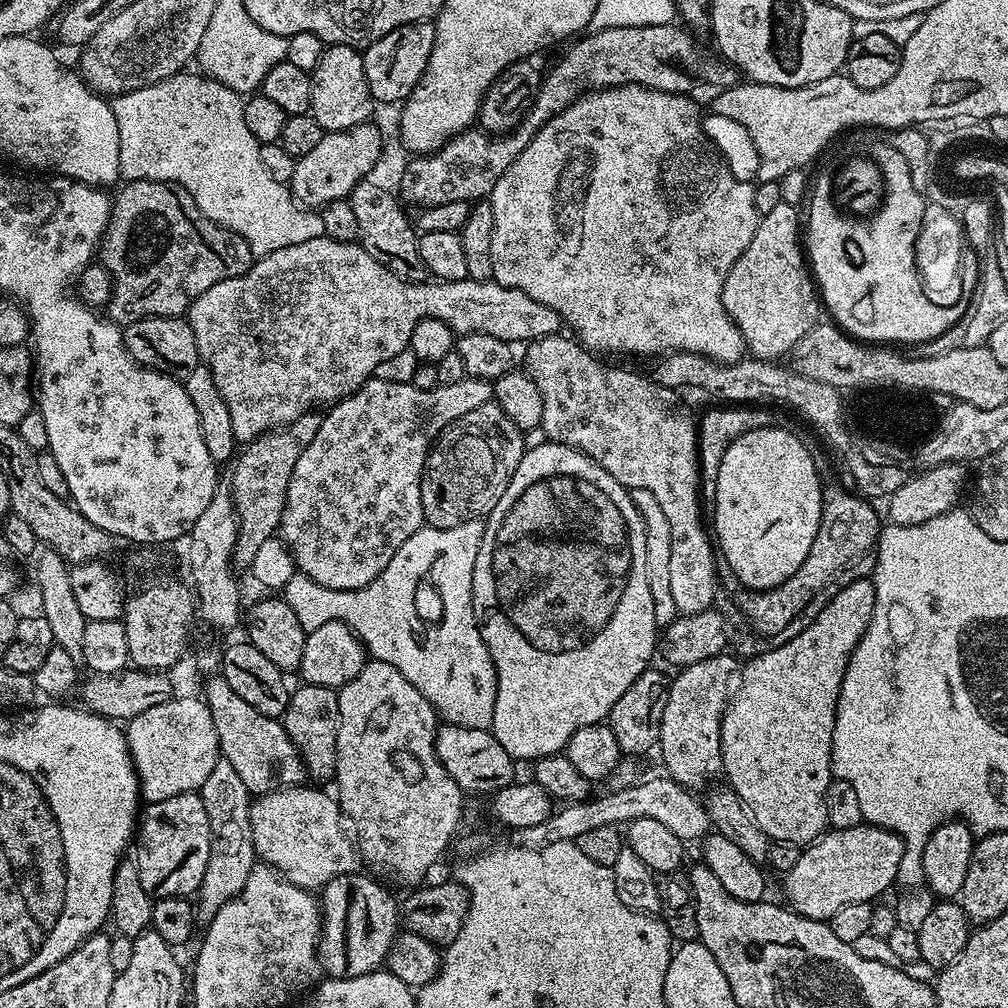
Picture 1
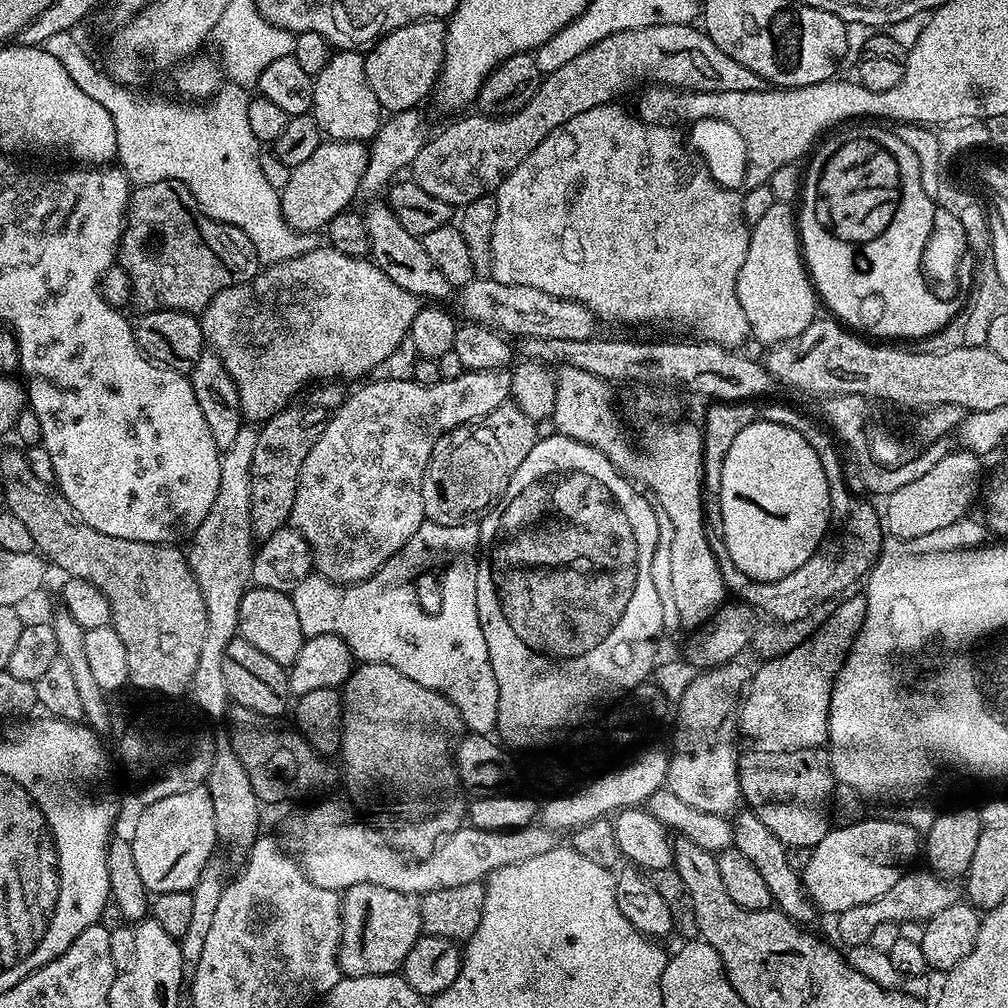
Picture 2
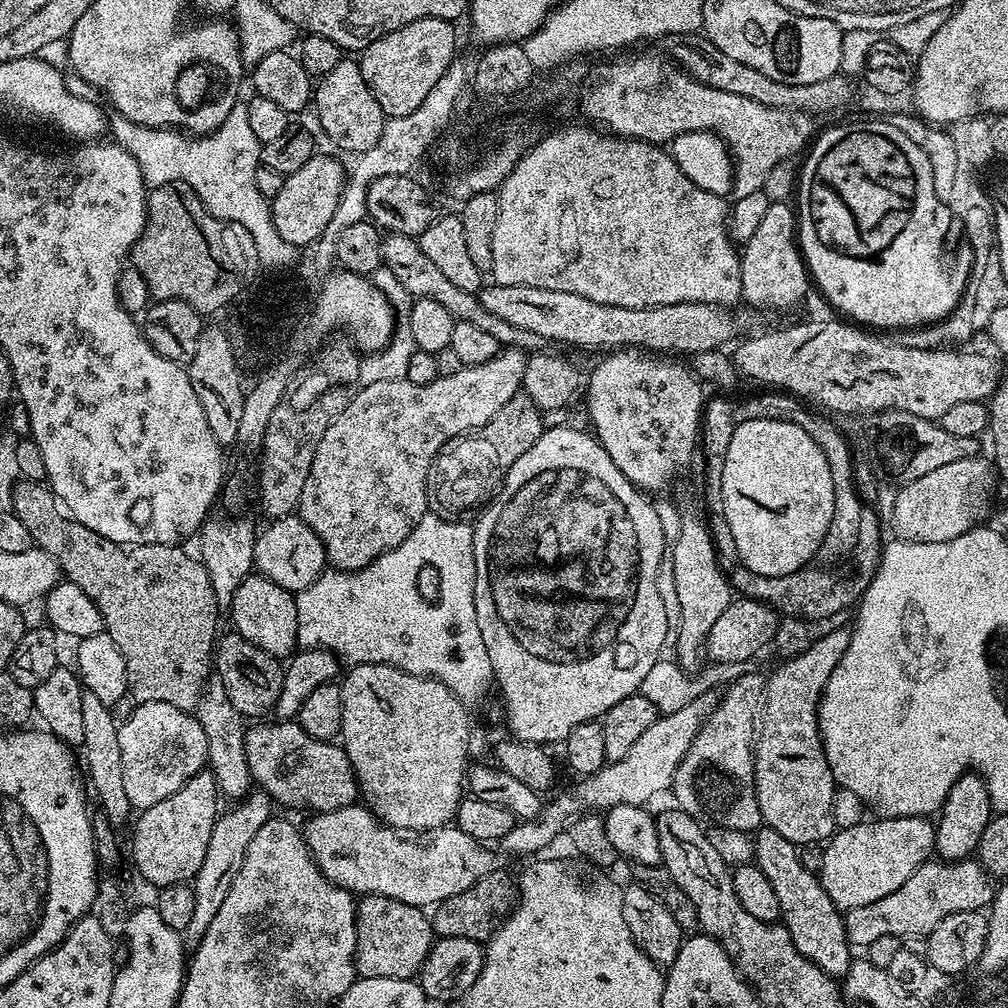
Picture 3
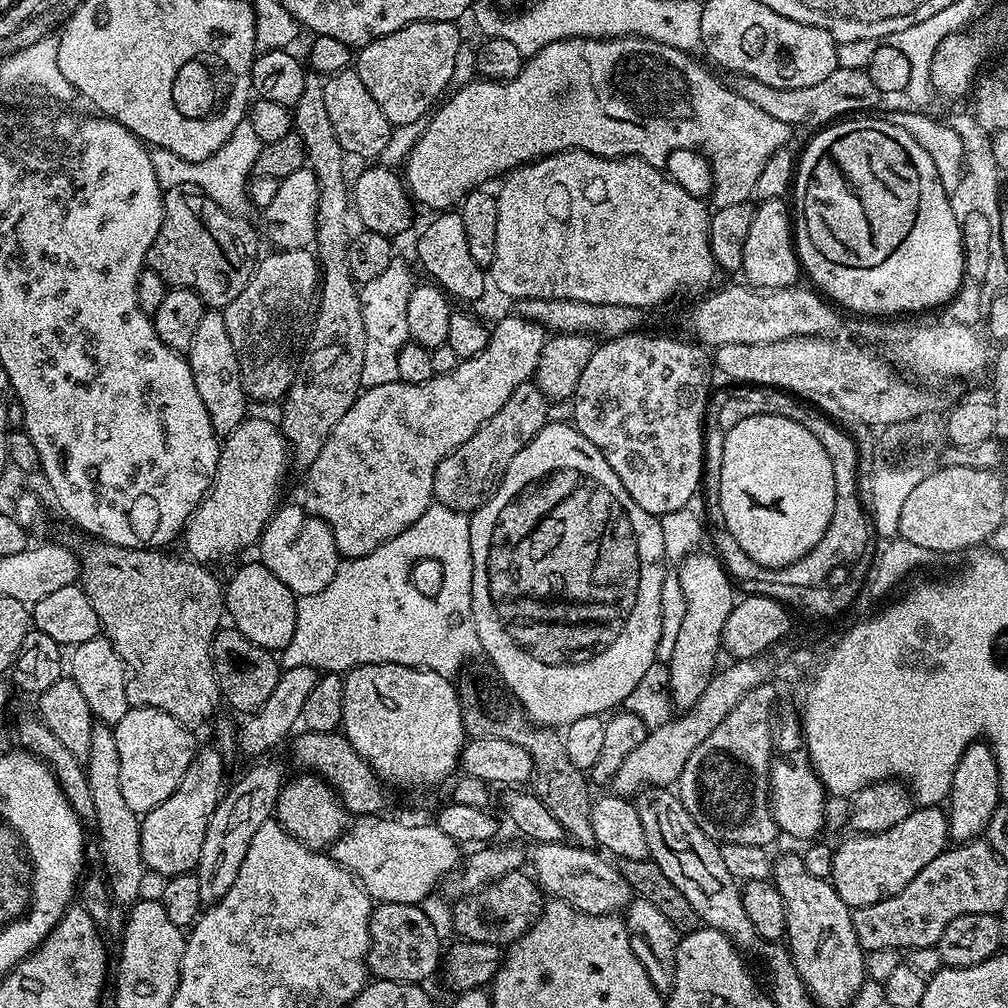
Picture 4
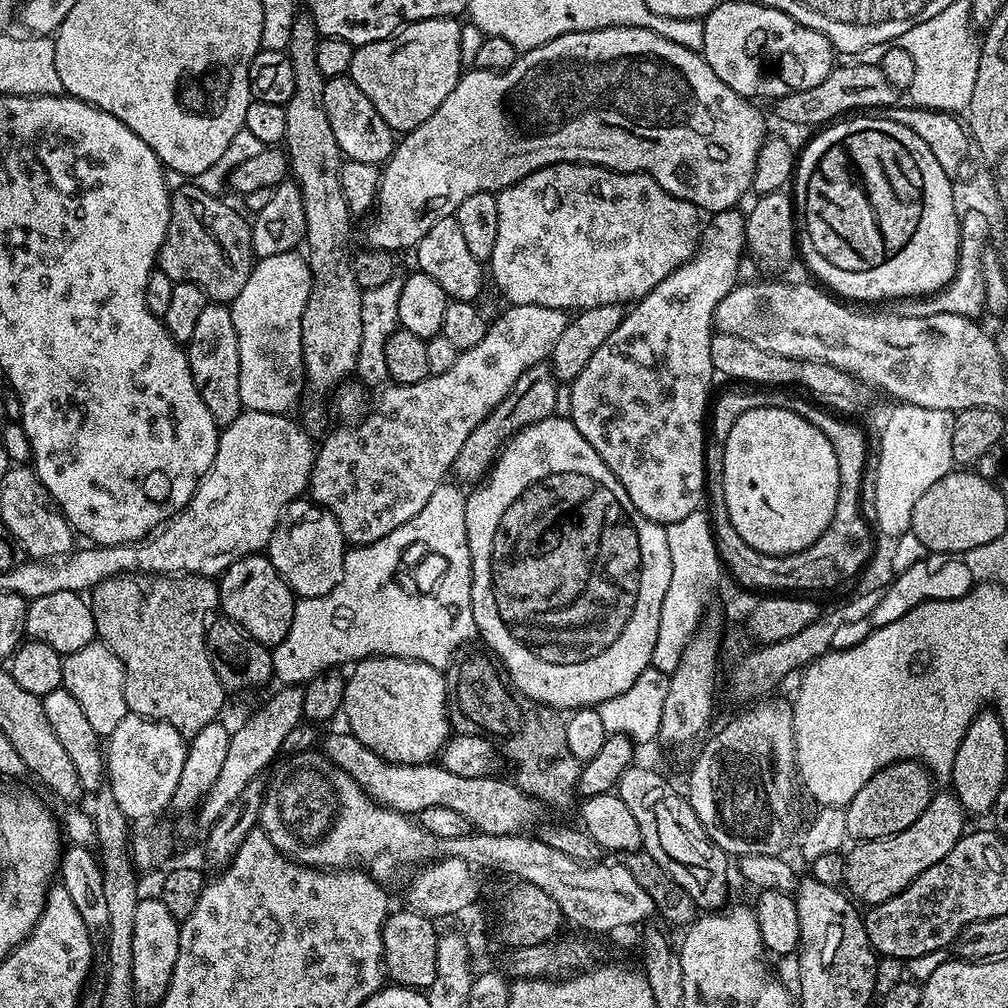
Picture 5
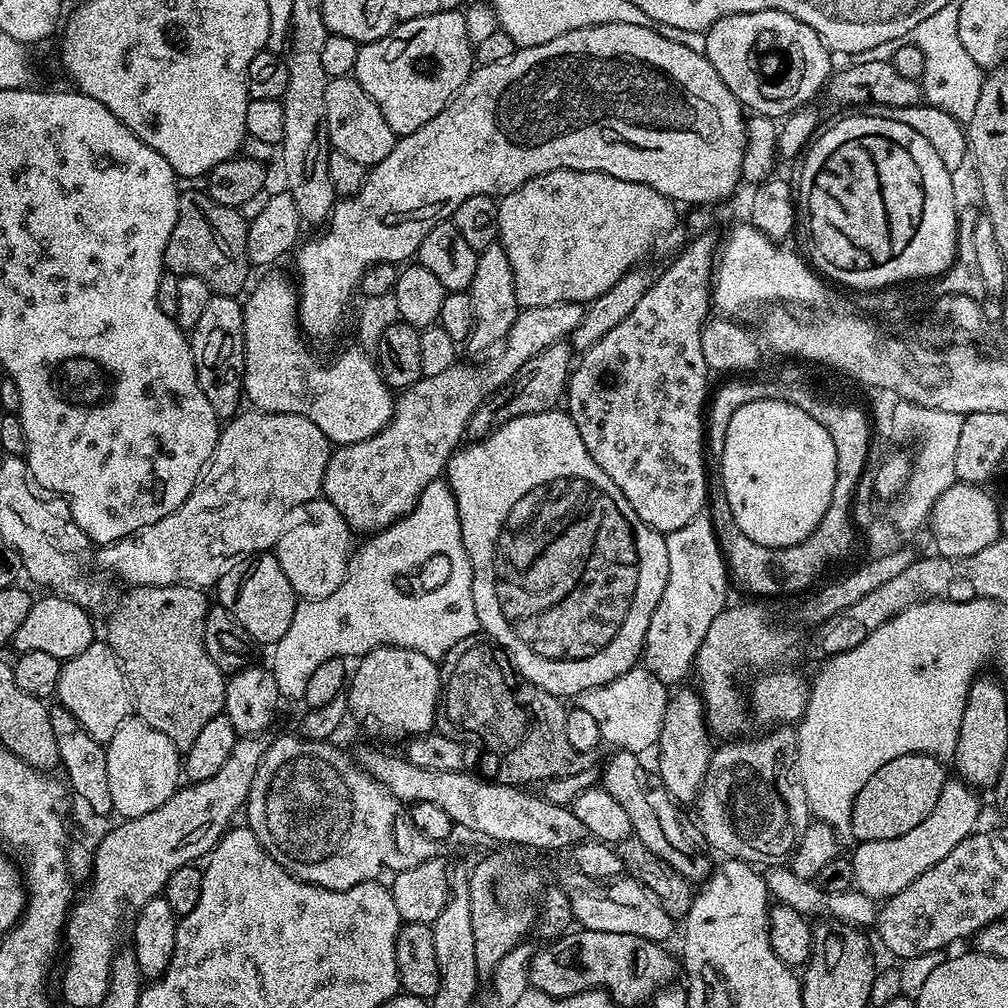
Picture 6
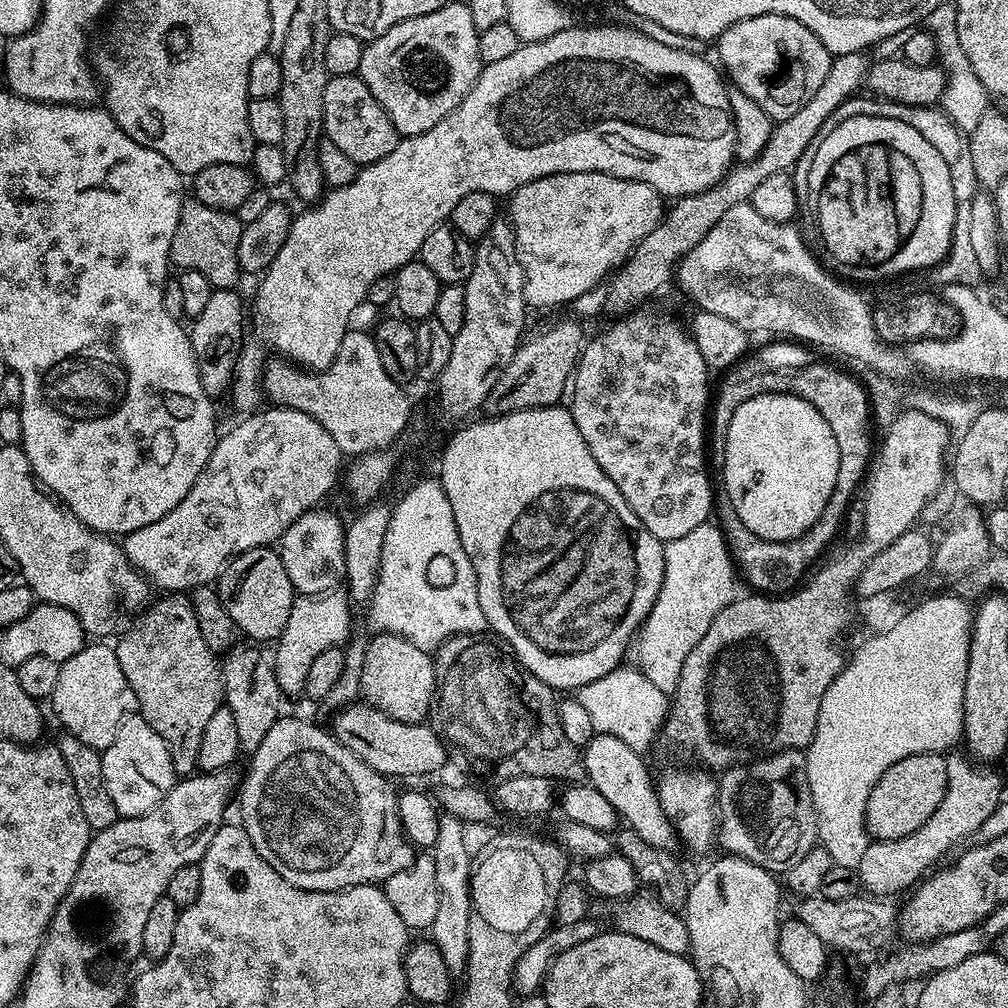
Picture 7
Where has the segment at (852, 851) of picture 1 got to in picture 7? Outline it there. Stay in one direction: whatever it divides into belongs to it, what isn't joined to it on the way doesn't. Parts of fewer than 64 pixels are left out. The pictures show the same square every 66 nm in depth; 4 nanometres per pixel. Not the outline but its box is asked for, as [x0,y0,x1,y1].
[859,754,1000,898]

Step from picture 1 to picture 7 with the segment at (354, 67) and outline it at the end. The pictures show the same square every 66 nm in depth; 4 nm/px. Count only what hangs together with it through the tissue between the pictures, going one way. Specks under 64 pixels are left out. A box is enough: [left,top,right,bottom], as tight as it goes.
[322,75,398,166]

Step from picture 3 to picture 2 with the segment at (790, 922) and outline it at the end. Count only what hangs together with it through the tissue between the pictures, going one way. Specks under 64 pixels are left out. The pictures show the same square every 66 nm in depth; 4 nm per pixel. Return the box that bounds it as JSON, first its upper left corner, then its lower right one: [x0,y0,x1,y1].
[731,810,818,926]

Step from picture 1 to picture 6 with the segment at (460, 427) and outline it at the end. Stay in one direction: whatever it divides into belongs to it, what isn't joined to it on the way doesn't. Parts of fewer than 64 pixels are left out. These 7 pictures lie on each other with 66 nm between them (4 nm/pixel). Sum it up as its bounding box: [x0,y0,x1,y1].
[471,343,574,434]

